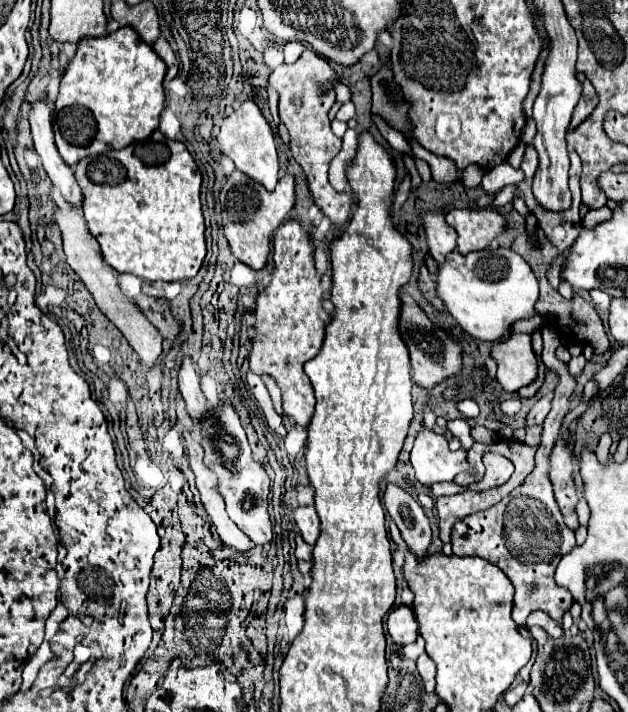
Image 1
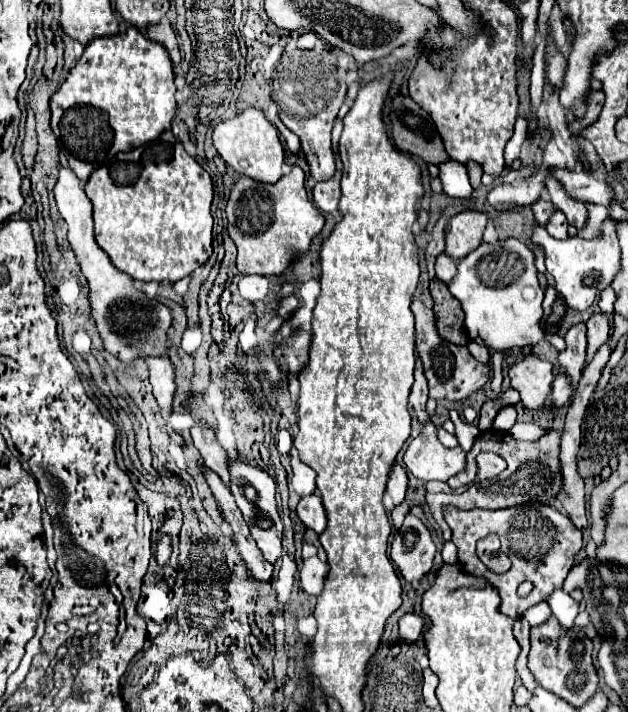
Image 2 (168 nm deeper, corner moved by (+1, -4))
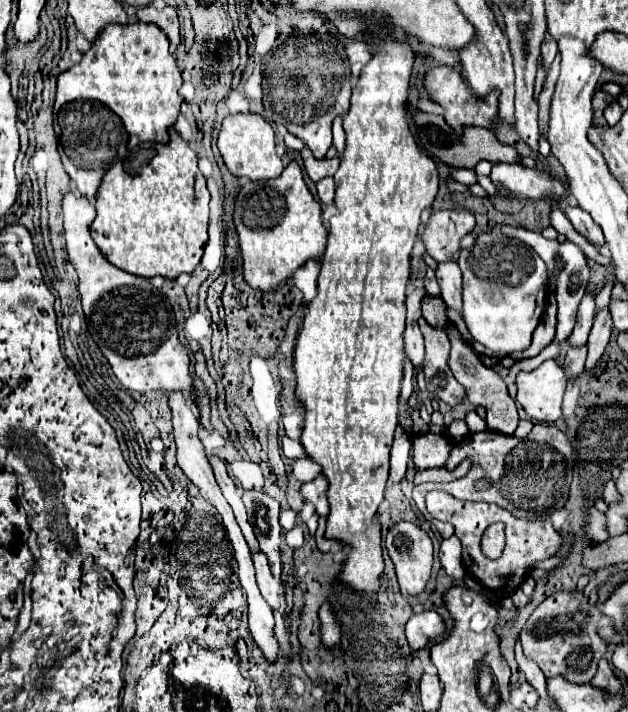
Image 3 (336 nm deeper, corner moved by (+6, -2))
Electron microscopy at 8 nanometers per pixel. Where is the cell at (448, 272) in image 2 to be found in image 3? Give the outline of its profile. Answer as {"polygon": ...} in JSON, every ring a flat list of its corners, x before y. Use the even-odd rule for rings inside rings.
{"polygon":[[439,263,437,281,441,285,441,299,449,309,461,313,461,269,457,263]]}

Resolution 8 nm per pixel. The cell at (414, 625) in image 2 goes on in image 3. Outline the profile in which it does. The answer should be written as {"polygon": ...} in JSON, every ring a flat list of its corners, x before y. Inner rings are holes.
{"polygon":[[423,611,413,615,407,623,407,641,411,649,423,649,431,639,445,633,445,623,435,611]]}

